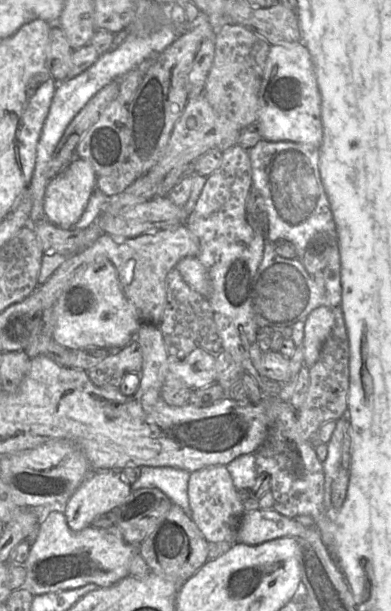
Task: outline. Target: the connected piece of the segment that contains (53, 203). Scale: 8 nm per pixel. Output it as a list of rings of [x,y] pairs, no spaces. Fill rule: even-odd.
[[[76,157],[52,178],[45,191],[43,208],[45,218],[62,229],[70,229],[80,219],[96,187],[97,175],[85,159]]]

